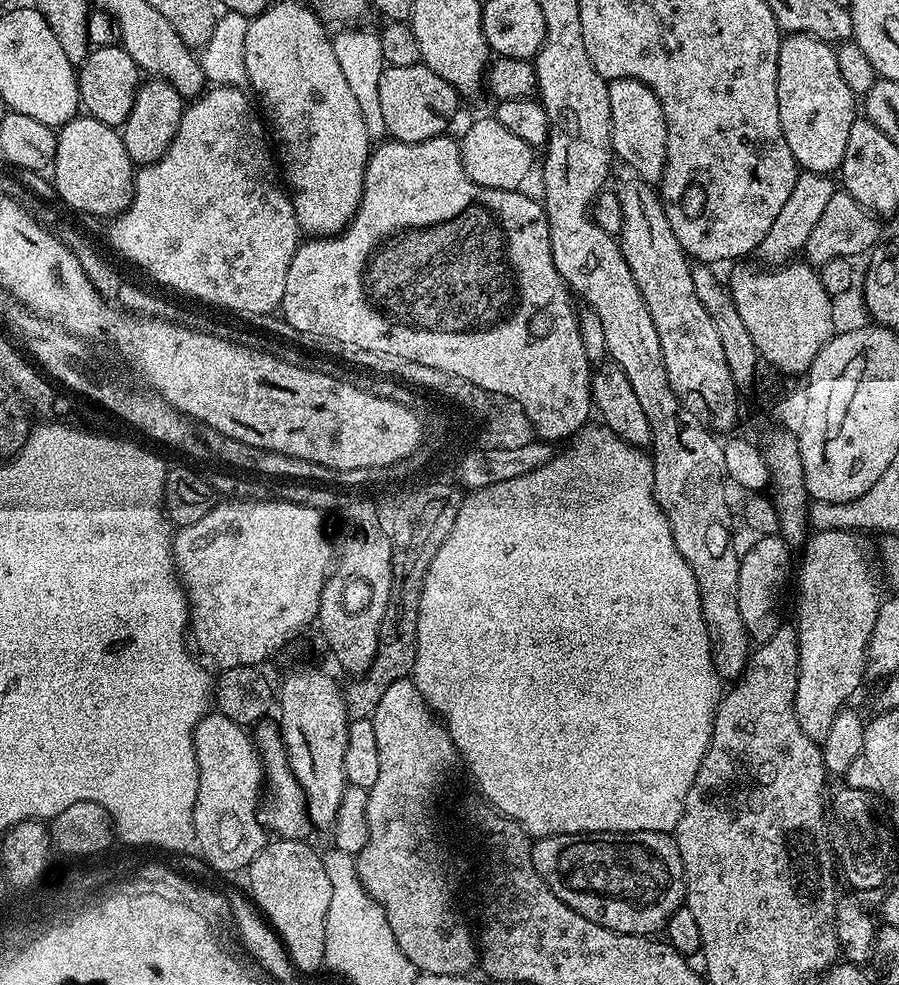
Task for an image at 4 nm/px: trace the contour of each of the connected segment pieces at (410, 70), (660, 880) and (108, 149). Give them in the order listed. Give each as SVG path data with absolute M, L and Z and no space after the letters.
M422 62L414 66L385 67L378 82L378 102L382 105L386 133L391 139L407 144L445 135L449 131L448 123L456 116L456 99L456 88L438 78Z
M579 832L541 836L532 845L532 864L570 910L623 936L646 936L665 927L685 903L684 867L675 839L667 832Z
M77 114L60 125L56 132L56 157L52 159L50 175L56 183L57 194L76 212L115 218L132 205L134 165L130 154L126 154L123 135L110 125L98 122L93 116Z

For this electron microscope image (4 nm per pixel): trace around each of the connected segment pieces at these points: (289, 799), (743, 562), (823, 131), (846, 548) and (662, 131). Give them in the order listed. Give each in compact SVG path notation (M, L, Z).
M266 720L258 724L254 730L254 743L257 752L265 766L265 783L267 797L263 799L259 808L260 823L275 837L284 840L307 839L312 827L309 822L309 814L305 806L305 795L293 772L289 768L288 755L285 752L284 739L281 738L280 729L275 724Z
M779 535L759 537L747 551L744 550L739 564L738 608L749 639L764 643L777 633L782 623L778 612L778 596L783 592L790 574L790 548Z
M794 32L785 35L780 41L778 54L778 122L782 122L782 134L790 154L794 154L797 165L806 172L832 174L839 169L846 154L846 142L850 138L850 126L858 118L858 100L846 86L842 70L838 70L836 48L829 41L806 32Z
M826 530L825 532L813 531L807 537L806 543L803 545L802 552L804 557L800 560L800 577L796 580L796 620L794 619L794 627L796 630L796 645L798 646L798 662L800 669L798 670L798 686L794 694L794 710L798 718L798 726L802 726L802 730L806 733L806 738L822 742L826 738L826 733L830 730L830 725L834 723L834 718L838 718L841 708L849 703L848 700L860 688L860 683L866 680L866 665L868 663L868 643L870 642L870 630L874 630L874 618L878 614L882 603L882 595L880 596L880 580L882 584L882 572L872 561L872 548L863 540L861 533L856 530Z
M618 78L608 81L610 94L610 126L612 127L612 151L615 159L632 168L631 175L653 186L664 178L666 166L666 118L654 90L634 78Z

